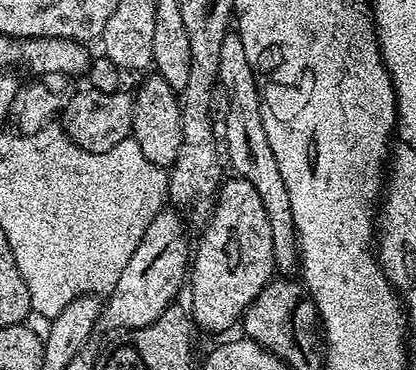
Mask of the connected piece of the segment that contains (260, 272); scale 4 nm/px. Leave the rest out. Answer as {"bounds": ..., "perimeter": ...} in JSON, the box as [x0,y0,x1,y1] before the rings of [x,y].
{"bounds":[187,177,275,331],"perimeter":[[[229,177],[222,182],[217,192],[217,202],[213,204],[213,214],[210,215],[208,223],[204,224],[201,240],[196,240],[195,250],[191,255],[191,270],[187,275],[187,295],[189,291],[188,310],[191,312],[191,318],[198,328],[205,331],[225,331],[228,327],[236,328],[242,315],[245,314],[247,305],[259,297],[259,293],[269,284],[270,279],[274,278],[275,268],[273,266],[273,246],[271,245],[271,225],[267,222],[267,209],[263,209],[263,200],[259,198],[259,193],[251,181],[240,177]]]}

